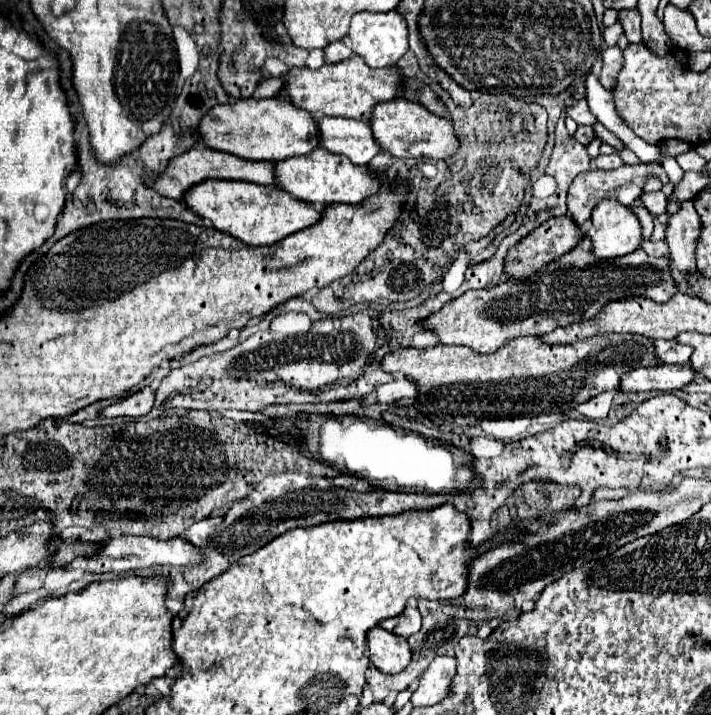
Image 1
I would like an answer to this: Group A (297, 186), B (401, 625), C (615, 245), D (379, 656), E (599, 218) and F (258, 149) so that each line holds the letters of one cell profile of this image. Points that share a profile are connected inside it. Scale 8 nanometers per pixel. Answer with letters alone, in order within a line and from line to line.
A
B
C E
D
F

